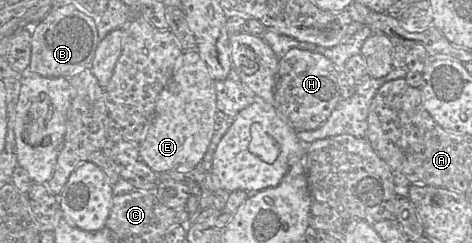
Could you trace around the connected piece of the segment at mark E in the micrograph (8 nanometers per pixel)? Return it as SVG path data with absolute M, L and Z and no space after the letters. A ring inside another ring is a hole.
M183 51L176 60L173 74L160 93L153 118L146 130L143 141L138 145L140 160L155 173L171 170L191 170L201 162L215 131L214 117L216 91L208 66L196 51Z

